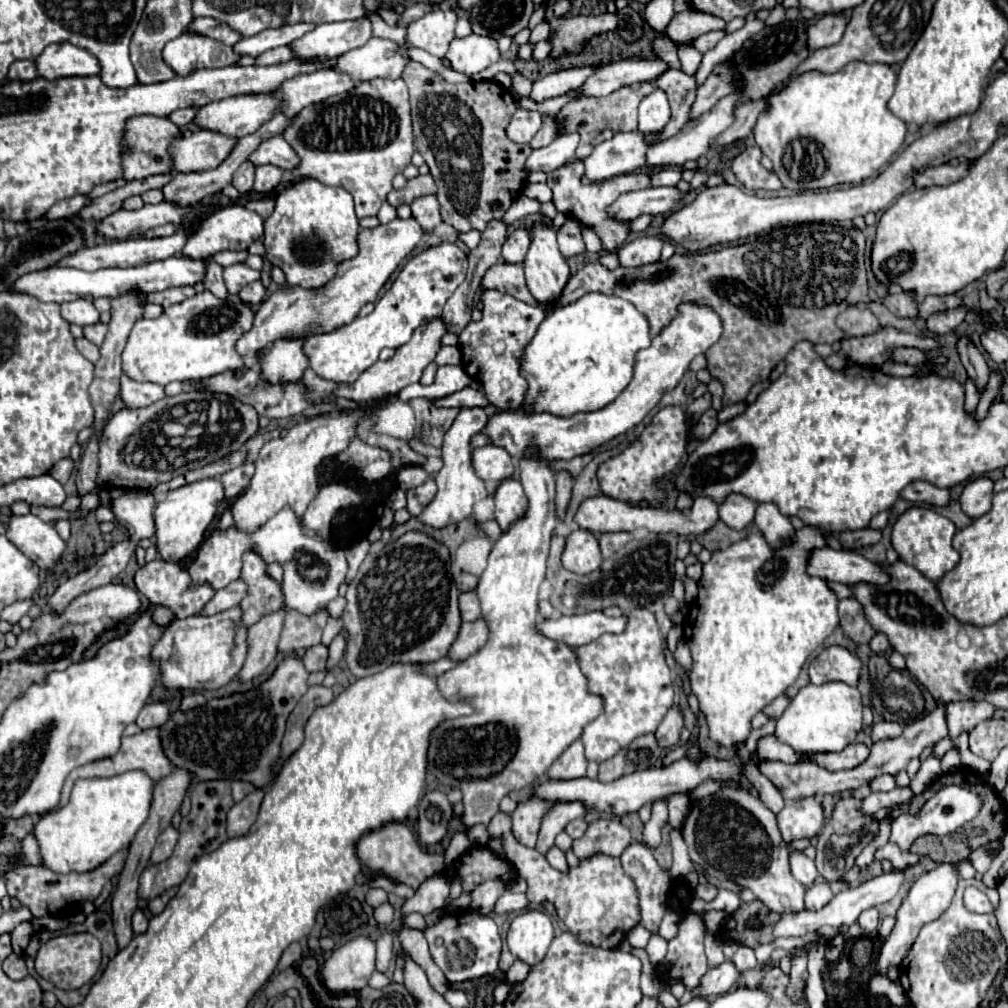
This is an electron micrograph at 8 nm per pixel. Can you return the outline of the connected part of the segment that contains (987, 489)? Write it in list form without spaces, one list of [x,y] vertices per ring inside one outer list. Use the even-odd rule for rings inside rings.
[[[978,478],[970,484],[966,484],[966,488],[960,496],[960,504],[962,504],[962,510],[966,516],[976,520],[990,510],[990,502],[994,496],[992,486],[994,486],[994,482],[990,478]]]

